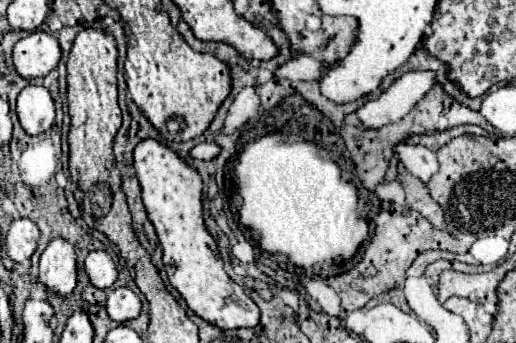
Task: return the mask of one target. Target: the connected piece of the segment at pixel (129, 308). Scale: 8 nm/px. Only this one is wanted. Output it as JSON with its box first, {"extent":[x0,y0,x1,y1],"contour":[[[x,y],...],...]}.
{"extent":[108,288,140,324],"contour":[[[116,288],[108,294],[108,316],[122,324],[122,322],[128,322],[128,320],[134,320],[138,314],[140,314],[140,298],[130,290],[130,288]]]}

